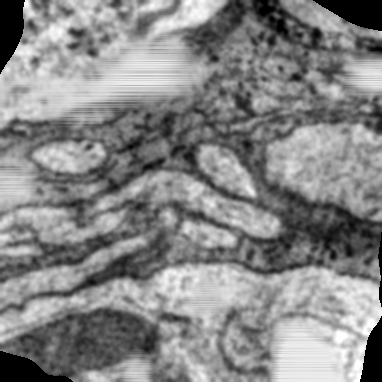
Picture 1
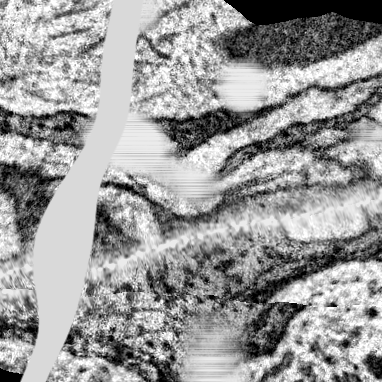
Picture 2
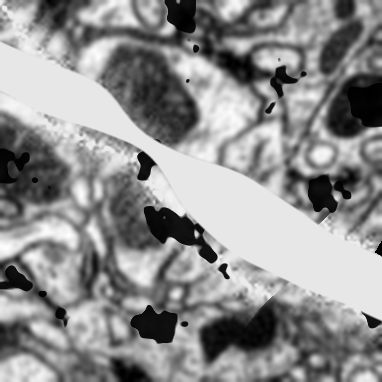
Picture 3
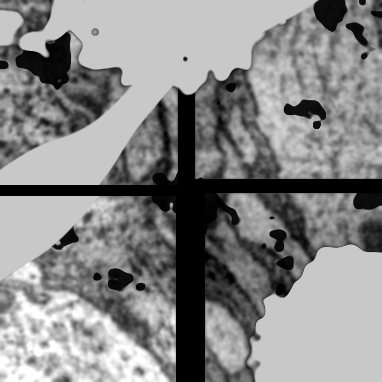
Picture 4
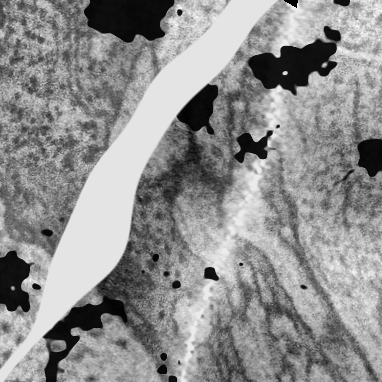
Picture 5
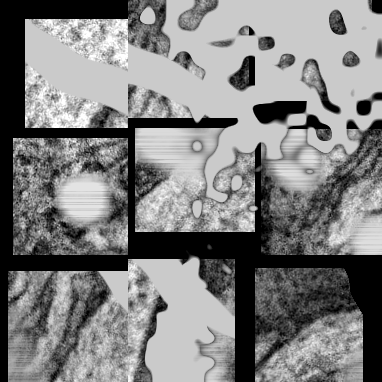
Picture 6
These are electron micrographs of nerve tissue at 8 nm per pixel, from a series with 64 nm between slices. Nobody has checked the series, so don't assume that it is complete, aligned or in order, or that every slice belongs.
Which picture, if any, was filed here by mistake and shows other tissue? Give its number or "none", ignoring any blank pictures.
3

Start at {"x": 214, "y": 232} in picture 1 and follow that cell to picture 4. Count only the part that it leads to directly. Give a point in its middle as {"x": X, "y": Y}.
{"x": 236, "y": 127}

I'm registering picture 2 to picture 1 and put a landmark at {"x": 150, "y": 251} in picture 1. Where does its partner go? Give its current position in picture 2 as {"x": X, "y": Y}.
{"x": 216, "y": 134}

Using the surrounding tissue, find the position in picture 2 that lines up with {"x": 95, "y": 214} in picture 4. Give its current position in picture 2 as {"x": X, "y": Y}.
{"x": 167, "y": 279}

